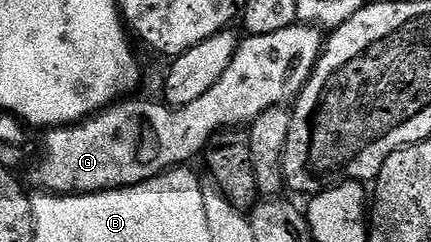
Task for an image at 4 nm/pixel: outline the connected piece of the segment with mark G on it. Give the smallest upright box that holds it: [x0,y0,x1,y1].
[31,22,324,194]

